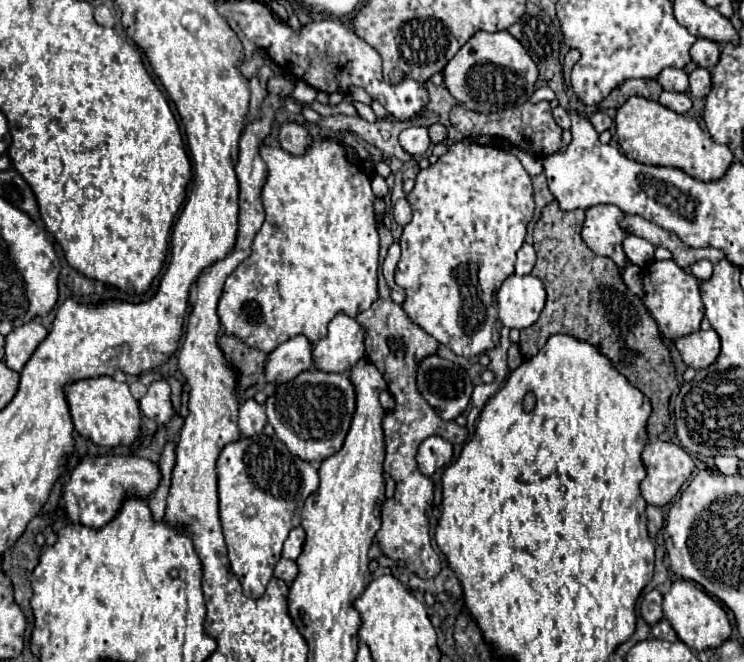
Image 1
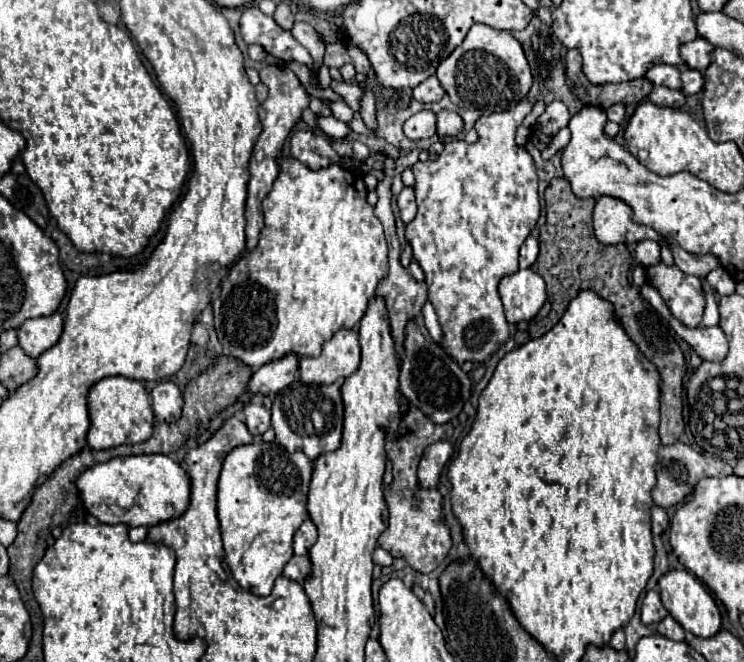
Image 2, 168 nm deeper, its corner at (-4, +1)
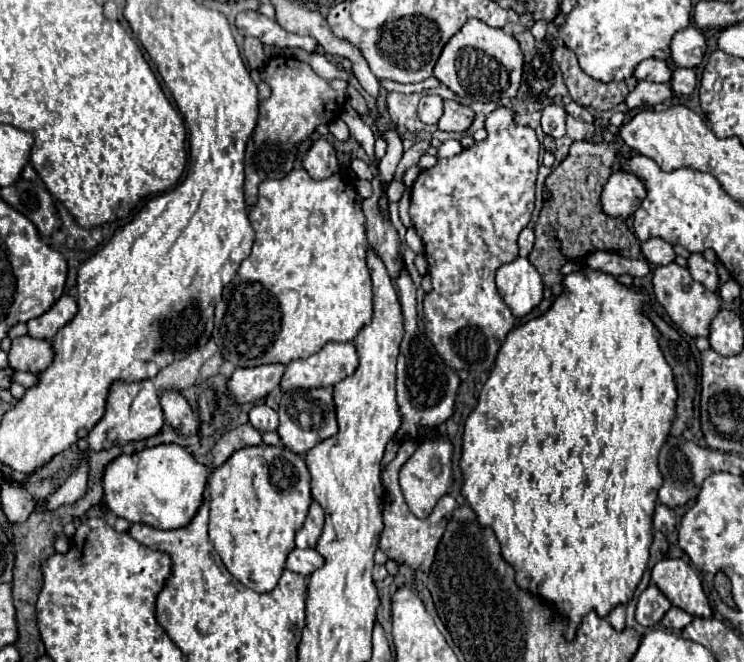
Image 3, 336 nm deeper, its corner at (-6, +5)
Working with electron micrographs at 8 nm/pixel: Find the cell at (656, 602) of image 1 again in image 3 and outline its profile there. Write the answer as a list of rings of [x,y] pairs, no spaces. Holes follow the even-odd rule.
[[[650,583],[650,587],[640,595],[638,607],[636,607],[636,621],[642,627],[652,627],[656,625],[664,613],[672,607],[672,603],[662,595],[662,591]]]

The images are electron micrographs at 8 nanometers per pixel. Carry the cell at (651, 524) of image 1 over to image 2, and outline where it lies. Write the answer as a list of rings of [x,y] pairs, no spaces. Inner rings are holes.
[[[654,505],[650,510],[650,514],[652,533],[654,533],[654,535],[664,533],[664,531],[666,531],[666,527],[668,527],[668,513],[666,513],[666,509],[662,509],[662,507]]]

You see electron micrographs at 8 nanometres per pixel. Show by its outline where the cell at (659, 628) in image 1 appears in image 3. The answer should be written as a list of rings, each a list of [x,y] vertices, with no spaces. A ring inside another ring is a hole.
[[[672,607],[672,609],[664,615],[662,625],[664,625],[666,629],[674,631],[674,633],[680,633],[692,619],[694,619],[694,617],[688,615],[686,611],[682,611],[682,609],[678,609],[678,607]]]

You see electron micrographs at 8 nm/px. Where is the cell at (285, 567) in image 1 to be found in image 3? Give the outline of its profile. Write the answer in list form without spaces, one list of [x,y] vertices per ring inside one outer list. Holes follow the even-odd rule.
[[[294,549],[294,551],[290,551],[290,555],[286,559],[286,569],[300,573],[304,577],[312,575],[322,565],[324,565],[324,559],[316,549]]]

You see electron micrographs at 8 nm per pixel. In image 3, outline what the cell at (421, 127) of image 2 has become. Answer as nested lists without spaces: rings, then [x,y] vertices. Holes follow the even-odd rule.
[[[422,95],[418,103],[418,119],[426,125],[436,125],[442,115],[442,99],[438,95]]]

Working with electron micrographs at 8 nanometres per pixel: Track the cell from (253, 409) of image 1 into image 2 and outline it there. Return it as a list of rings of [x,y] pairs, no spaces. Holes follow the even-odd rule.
[[[248,403],[244,407],[244,423],[254,437],[260,437],[270,429],[270,411],[262,403]]]

